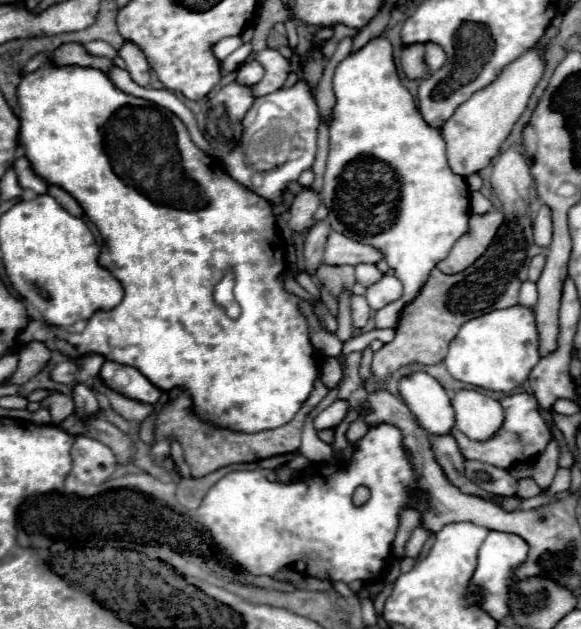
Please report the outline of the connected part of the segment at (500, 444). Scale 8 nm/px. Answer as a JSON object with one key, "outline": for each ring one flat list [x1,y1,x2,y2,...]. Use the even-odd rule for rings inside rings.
{"outline":[[522,392,522,394,512,394,512,396,502,398,500,404,504,408,504,422,502,422,502,428,490,440,482,440,482,442,470,440,462,432,458,432,456,428,450,430,450,436,454,436,460,452,468,460,494,464,496,468,506,468,506,470,516,464,522,464,522,462,534,464,536,458,546,450,546,444,552,438,546,422,542,420,542,416,538,412,538,400,532,394]]}

